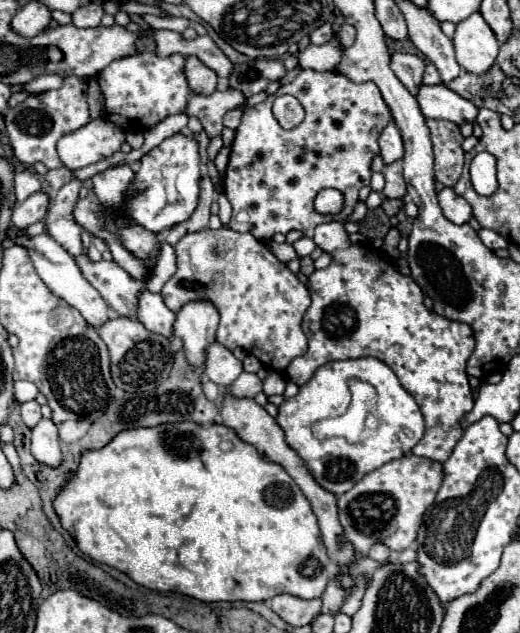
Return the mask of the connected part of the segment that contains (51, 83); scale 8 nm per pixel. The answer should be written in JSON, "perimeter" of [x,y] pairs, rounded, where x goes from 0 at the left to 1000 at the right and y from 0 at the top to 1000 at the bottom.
{"perimeter":[[[79,118],[79,122],[63,125],[60,131],[52,131],[48,141],[56,147],[75,147],[75,144],[94,144],[94,141],[113,141],[117,134],[121,134],[117,118]]]}

